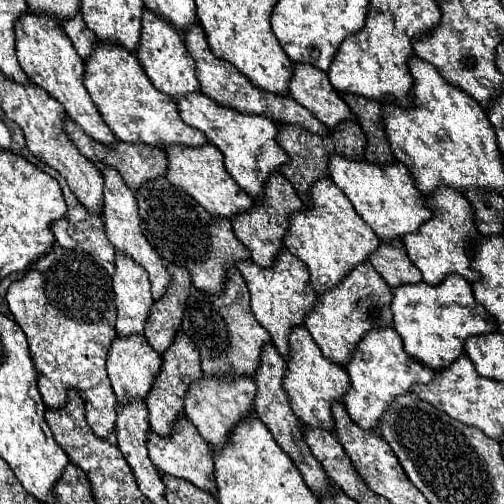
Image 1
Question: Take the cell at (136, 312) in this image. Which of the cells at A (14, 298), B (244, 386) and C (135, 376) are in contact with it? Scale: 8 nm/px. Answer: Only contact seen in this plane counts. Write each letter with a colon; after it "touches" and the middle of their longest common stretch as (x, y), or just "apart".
A: touches (113, 298)
B: apart
C: touches (130, 335)

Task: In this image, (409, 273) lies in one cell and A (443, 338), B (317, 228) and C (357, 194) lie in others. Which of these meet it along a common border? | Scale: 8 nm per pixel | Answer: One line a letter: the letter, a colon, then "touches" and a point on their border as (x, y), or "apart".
A: touches (406, 283)
B: touches (373, 250)
C: touches (390, 239)

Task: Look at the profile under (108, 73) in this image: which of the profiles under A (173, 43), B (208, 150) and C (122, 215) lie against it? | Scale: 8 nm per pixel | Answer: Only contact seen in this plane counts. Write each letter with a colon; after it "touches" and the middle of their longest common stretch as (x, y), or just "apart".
A: touches (150, 79)
B: touches (184, 145)
C: apart

